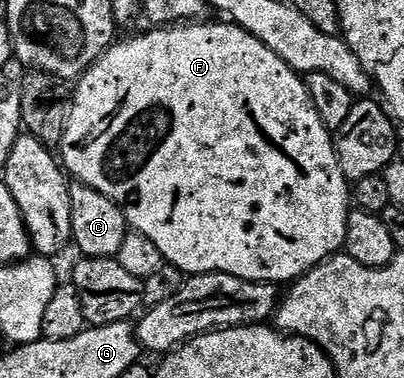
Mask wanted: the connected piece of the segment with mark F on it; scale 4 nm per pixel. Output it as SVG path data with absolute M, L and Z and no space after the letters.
M199 20L189 28L154 28L149 31L151 33L150 38L130 38L127 40L126 46L111 45L109 51L103 54L101 59L95 62L83 77L77 79L78 102L76 98L70 104L70 127L64 132L64 140L60 147L60 161L77 181L85 182L88 188L96 188L96 192L112 199L126 213L127 227L133 233L148 236L152 240L152 244L156 244L160 248L160 256L163 260L169 265L180 268L183 274L187 276L227 274L228 276L240 276L244 280L252 280L253 282L273 282L275 284L286 282L285 284L290 284L309 272L313 266L324 261L325 258L331 258L333 254L337 254L343 249L346 229L348 228L348 216L352 209L352 186L351 183L343 179L342 169L334 153L333 141L328 140L328 131L319 123L318 113L311 107L310 97L304 92L303 79L296 76L295 71L289 69L286 63L280 62L278 57L270 53L269 48L262 45L260 40L249 37L246 31L232 28L231 23L226 20L218 20L222 22L210 21Z

